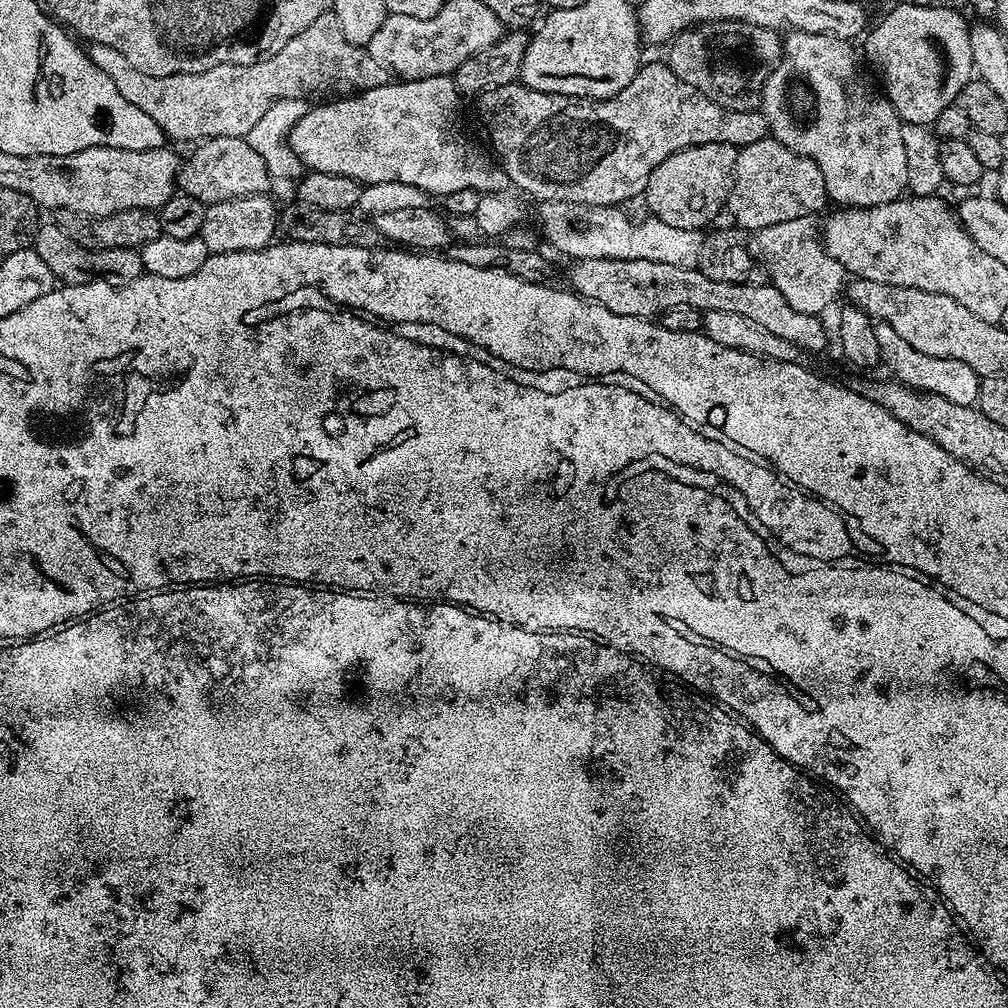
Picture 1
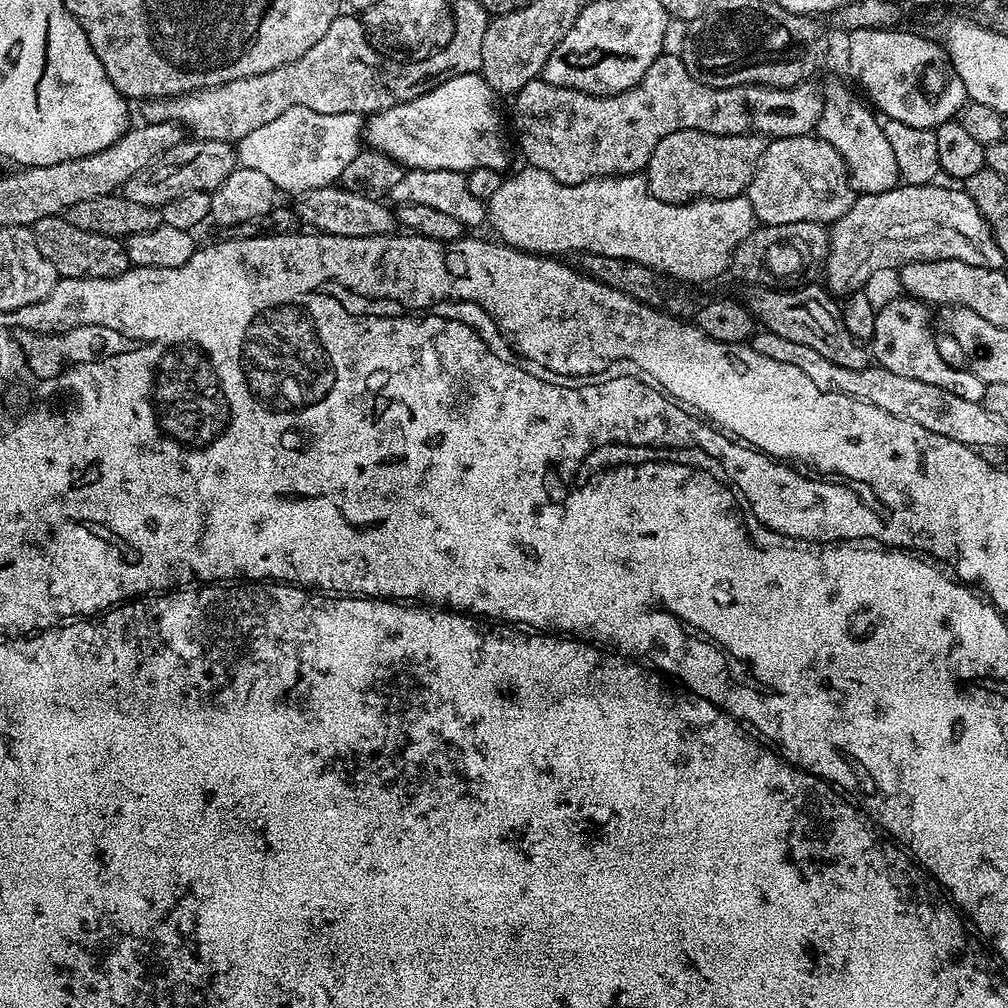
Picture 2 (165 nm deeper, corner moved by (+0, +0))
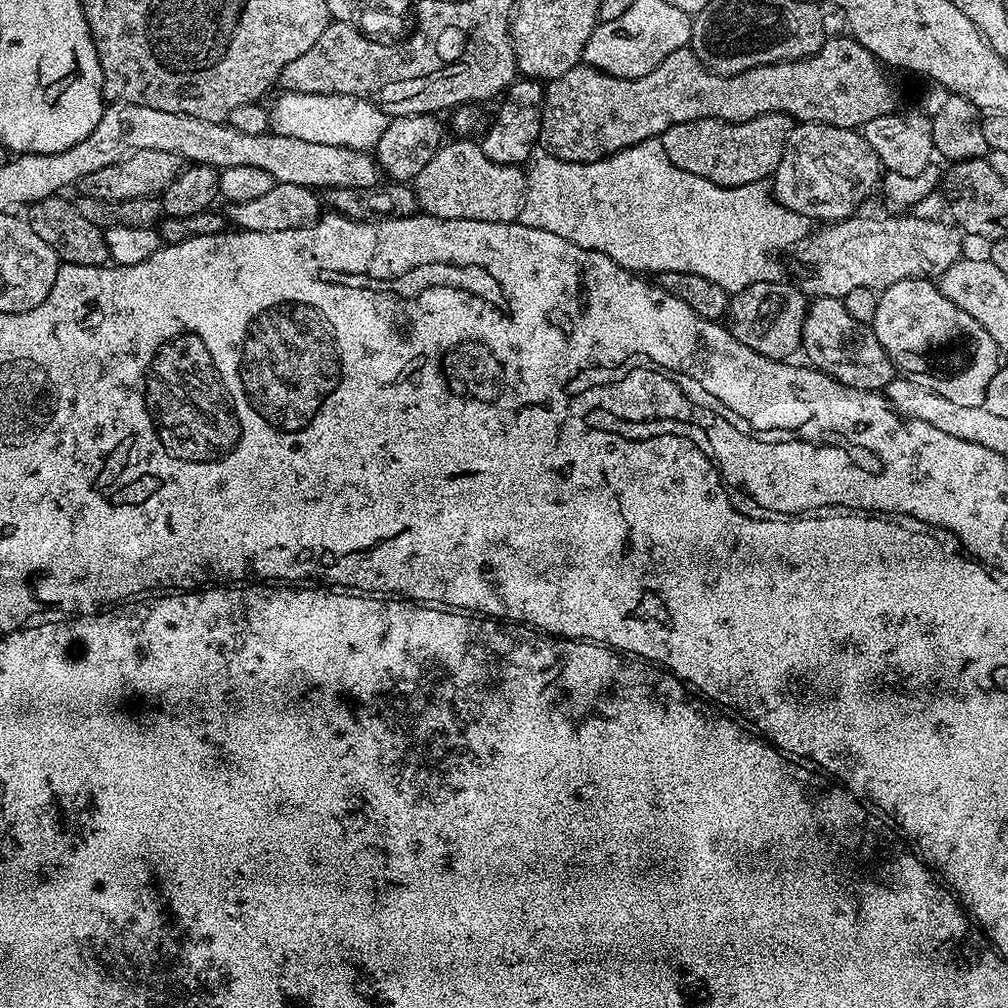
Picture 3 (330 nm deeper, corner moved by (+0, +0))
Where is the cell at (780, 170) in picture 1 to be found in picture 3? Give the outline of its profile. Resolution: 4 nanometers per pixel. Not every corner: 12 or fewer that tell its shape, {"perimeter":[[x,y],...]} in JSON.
{"perimeter":[[800,122],[770,187],[809,221],[857,215],[881,180],[859,131]]}

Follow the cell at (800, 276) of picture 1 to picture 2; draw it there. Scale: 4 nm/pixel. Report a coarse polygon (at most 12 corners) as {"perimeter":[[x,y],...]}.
{"perimeter":[[963,187],[857,195],[830,228],[827,291],[915,260],[1003,269]]}

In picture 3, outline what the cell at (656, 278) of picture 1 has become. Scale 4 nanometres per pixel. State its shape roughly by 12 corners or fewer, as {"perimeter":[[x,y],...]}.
{"perimeter":[[839,296],[809,303],[800,343],[811,367],[880,392],[898,369],[871,324]]}

